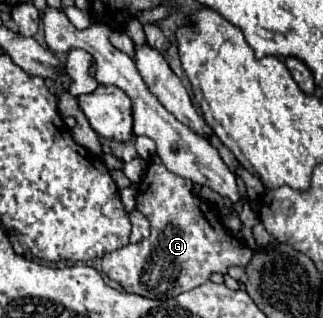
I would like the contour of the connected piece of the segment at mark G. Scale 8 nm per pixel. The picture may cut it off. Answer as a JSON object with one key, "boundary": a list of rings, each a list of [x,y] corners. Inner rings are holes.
{"boundary":[[[158,157],[148,163],[146,175],[138,185],[136,209],[150,221],[150,237],[102,257],[102,271],[118,281],[126,293],[160,301],[172,299],[206,283],[212,273],[224,275],[230,267],[244,269],[252,259],[252,251],[222,227],[218,213],[196,197],[192,181],[168,171]]]}

